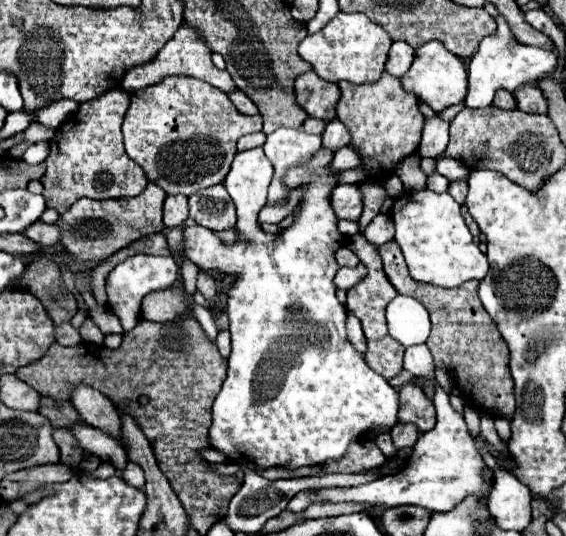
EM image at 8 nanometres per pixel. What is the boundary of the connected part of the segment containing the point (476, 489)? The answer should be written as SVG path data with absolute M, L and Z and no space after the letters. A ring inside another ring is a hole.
M438 385L434 393L434 405L436 409L444 409L438 413L438 423L432 431L422 433L418 443L414 445L414 453L408 459L408 465L404 471L382 477L378 481L372 481L368 485L358 487L330 487L330 489L314 489L314 491L302 491L294 495L294 499L288 503L286 511L300 513L310 503L342 503L342 501L358 501L358 503L370 503L370 505L420 505L430 511L452 511L456 503L462 503L466 497L474 495L478 499L486 499L490 493L490 483L484 483L484 469L486 463L482 461L476 445L472 443L472 435L466 433L462 425L456 425L454 435L454 449L450 449L450 395Z

